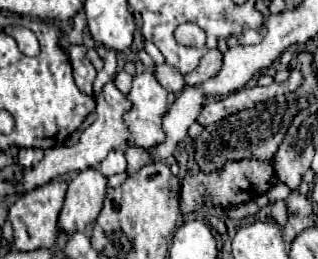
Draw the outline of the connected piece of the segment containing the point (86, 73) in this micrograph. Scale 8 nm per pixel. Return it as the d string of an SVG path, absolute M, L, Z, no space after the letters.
M61 38L61 46L71 50L71 64L73 64L73 78L77 88L81 88L81 92L85 92L87 96L93 96L93 80L95 80L95 68L91 66L91 62L85 58L87 48L81 46L71 46L67 42L67 38Z

